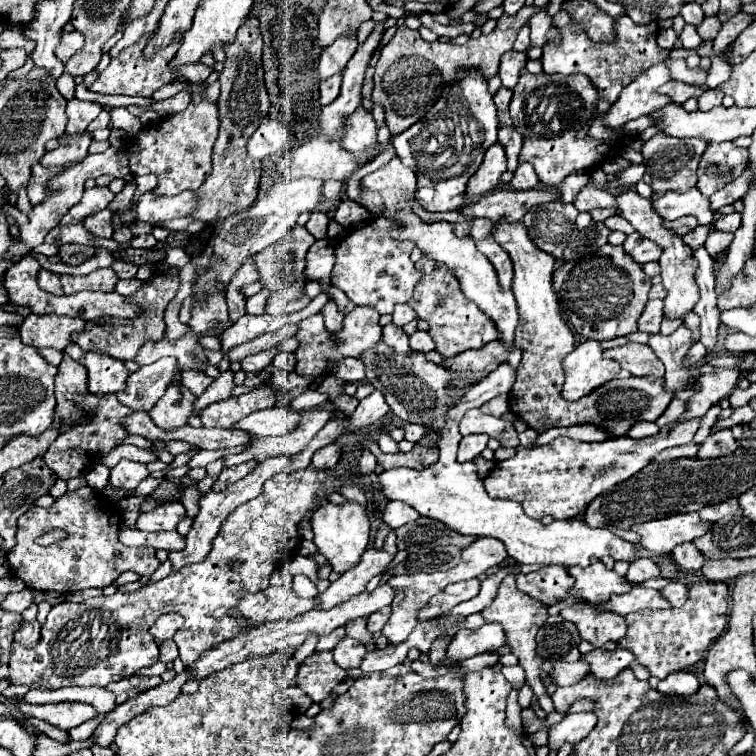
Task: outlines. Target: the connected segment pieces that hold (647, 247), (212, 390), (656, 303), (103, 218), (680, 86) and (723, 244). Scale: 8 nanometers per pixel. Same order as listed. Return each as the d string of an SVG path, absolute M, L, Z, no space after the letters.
M640 233L628 235L628 239L624 241L624 251L640 265L648 261L658 261L662 253L662 249L656 243L652 243L650 239L644 239Z
M224 371L220 373L218 379L212 381L212 385L198 397L196 401L196 415L210 403L216 403L216 401L222 401L222 399L228 399L232 395L232 389L234 389L234 373L232 371Z
M650 299L646 303L644 313L638 319L638 329L640 331L646 331L646 333L658 333L660 331L660 323L664 319L662 307L664 307L662 299Z
M102 209L98 213L92 213L88 217L84 217L82 225L92 233L92 235L110 239L114 234L112 227L112 211L110 209Z
M668 81L668 83L666 83L664 87L660 87L658 91L670 95L676 105L682 105L682 103L688 101L690 97L698 99L698 97L704 93L704 89L694 87L694 85L688 85L688 83L682 83L682 81Z
M712 231L704 243L706 251L710 253L710 257L718 257L720 253L724 253L728 249L728 245L732 243L732 233L722 233L722 231Z

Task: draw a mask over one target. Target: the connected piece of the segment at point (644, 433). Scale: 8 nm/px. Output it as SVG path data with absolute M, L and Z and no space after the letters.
M642 421L642 423L636 423L636 425L628 431L628 435L634 437L634 439L644 439L644 437L656 435L658 431L660 431L660 429L658 429L656 423L646 423L646 421Z

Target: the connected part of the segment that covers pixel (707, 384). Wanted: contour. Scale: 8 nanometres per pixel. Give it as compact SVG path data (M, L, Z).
M716 369L716 373L712 375L700 375L698 377L700 391L688 399L688 411L680 421L706 415L706 411L712 405L730 395L730 391L738 383L738 375L740 375L738 369Z

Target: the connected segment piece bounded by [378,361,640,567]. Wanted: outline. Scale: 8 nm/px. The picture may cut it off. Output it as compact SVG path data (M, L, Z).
M504 361L498 365L498 369L488 373L482 381L472 385L448 413L448 421L446 421L440 441L438 441L440 459L434 465L430 465L428 469L424 469L422 473L418 473L414 469L406 469L406 467L384 471L378 477L384 497L390 501L392 499L404 501L404 503L412 505L420 515L442 521L446 527L450 527L462 535L500 539L500 541L504 541L508 555L524 565L526 563L538 563L538 565L560 563L566 567L574 567L574 565L588 567L592 559L600 559L604 555L610 555L612 559L626 561L626 563L640 559L638 547L634 543L620 539L618 535L614 535L608 529L592 529L590 525L586 525L584 521L578 521L578 519L552 521L552 523L544 525L542 521L528 517L520 503L488 497L482 481L476 475L476 463L474 461L468 461L468 463L456 461L456 449L462 439L462 435L458 431L460 417L472 407L480 407L482 403L486 403L502 393L510 393L514 381L516 381L516 369L508 361Z

